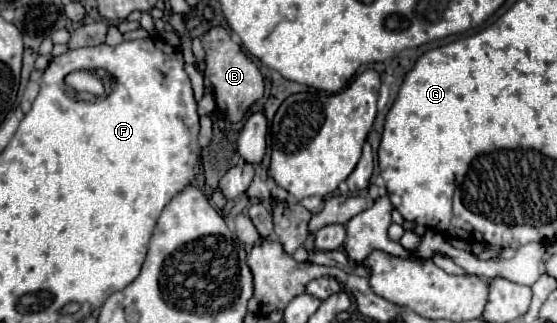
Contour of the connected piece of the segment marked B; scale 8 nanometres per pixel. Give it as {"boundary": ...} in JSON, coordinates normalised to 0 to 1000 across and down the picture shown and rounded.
{"boundary":[[[395,80],[377,87],[363,111],[363,136],[366,136],[366,161],[370,161],[366,241],[384,266],[388,328],[399,347],[406,347],[406,365],[413,378],[424,384],[438,365],[445,334],[474,297],[474,241],[467,229],[467,217],[460,211],[460,198],[452,198],[452,186],[434,161],[434,149],[413,124],[413,105],[402,87],[395,87]]]}

